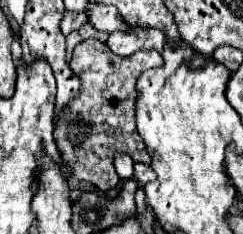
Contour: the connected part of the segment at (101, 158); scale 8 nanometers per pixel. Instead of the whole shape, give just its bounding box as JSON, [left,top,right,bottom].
[54,38,162,192]

